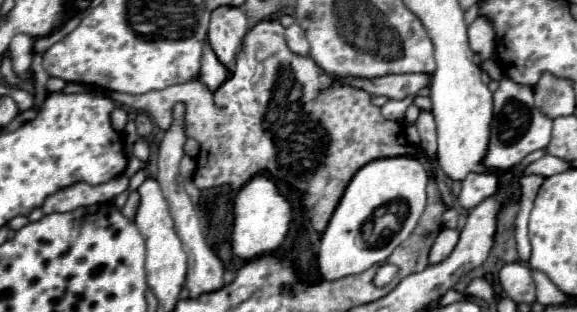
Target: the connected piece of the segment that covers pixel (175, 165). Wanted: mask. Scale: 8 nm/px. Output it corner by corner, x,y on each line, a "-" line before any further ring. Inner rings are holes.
177,102
175,108
173,108
173,124
171,124
169,130
165,130
163,142
159,146
159,156
157,156
159,174
157,174
157,180
161,184
165,200
169,204
169,210
171,210
171,216
173,216
173,222
175,222
175,232
181,238
183,250
187,252
187,262
189,264
187,264
185,288
189,290
191,296
199,296
199,292
213,292
215,288
223,286
223,264
217,258
217,254
213,254
211,248
207,246
203,224
201,224
201,218
199,218
199,210
191,202
189,194
185,192
183,178
179,176
179,162
185,156
185,152
183,152
185,142
187,142
187,134
185,134
185,104

